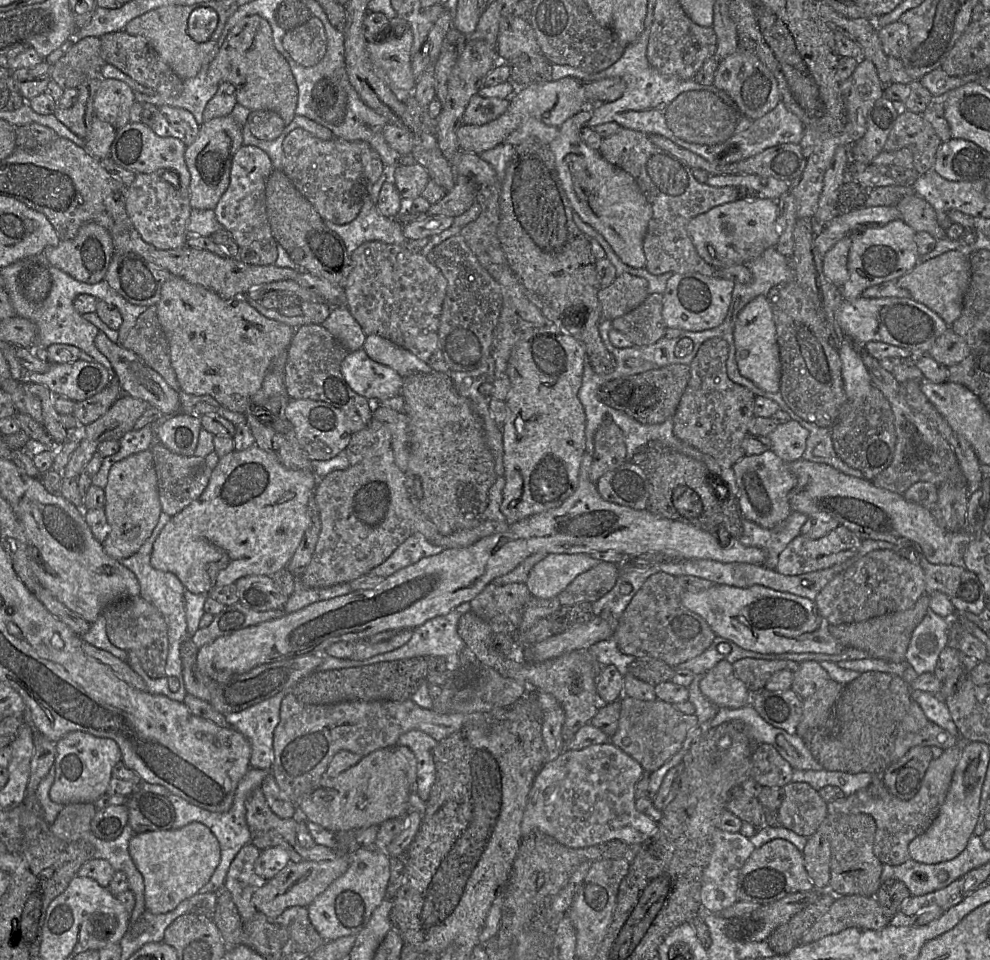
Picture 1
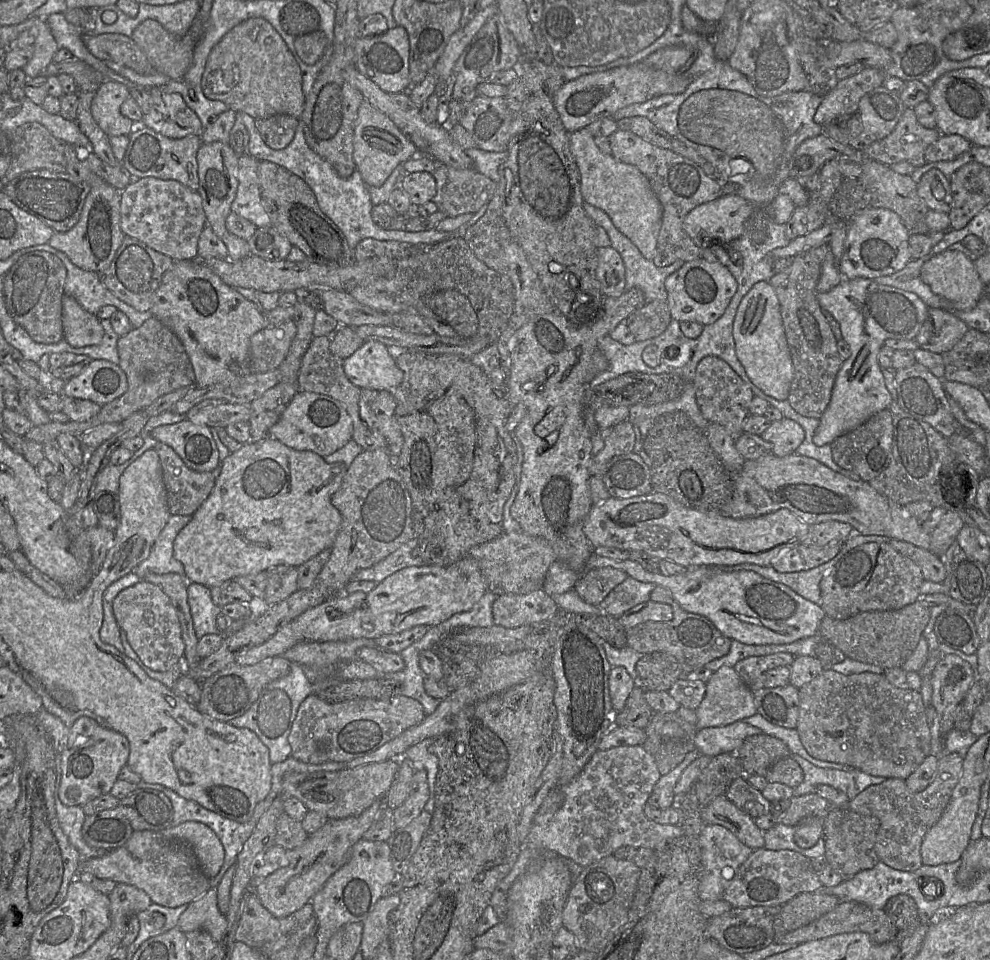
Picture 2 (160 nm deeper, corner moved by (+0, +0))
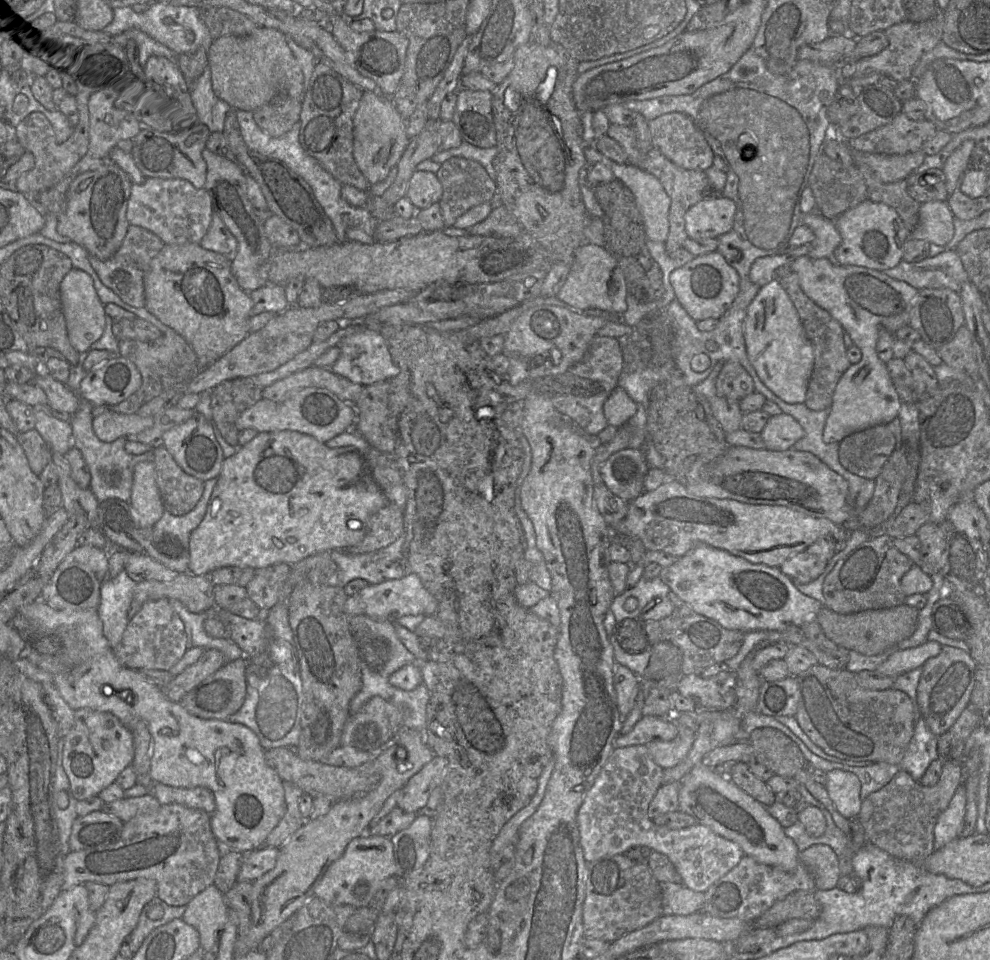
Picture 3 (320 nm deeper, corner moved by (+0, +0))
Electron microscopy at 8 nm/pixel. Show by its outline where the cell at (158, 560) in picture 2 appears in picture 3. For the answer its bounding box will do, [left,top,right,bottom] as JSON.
[154,478,218,546]

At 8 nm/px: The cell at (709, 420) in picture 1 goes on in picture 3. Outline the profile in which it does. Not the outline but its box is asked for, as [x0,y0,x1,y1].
[716,361,755,401]

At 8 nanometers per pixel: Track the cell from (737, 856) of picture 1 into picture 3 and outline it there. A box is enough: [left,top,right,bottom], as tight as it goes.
[577,745,745,893]

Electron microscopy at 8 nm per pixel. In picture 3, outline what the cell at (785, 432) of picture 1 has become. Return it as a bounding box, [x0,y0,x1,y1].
[760,412,804,451]

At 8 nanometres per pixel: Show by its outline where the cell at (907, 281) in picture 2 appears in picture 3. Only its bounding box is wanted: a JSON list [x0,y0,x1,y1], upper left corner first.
[882,249,969,293]

